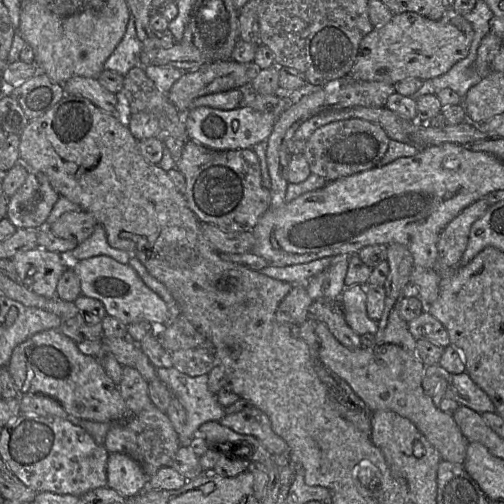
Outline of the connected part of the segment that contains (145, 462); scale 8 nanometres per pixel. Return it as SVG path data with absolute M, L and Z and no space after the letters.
M152 405L150 408L138 413L129 413L124 419L111 423L103 446L109 453L120 453L131 457L150 477L159 469L171 465L180 443L166 414Z

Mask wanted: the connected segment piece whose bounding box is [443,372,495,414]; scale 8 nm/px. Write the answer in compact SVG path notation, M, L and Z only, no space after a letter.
M466 373L451 374L447 378L444 398L456 401L480 414L495 412L495 406L490 397Z

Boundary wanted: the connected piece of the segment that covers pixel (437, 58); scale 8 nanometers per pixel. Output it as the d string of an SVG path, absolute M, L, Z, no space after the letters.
M454 9L448 10L439 20L431 20L415 12L394 14L388 23L375 27L361 40L349 75L356 81L378 81L392 85L411 78L431 80L446 74L457 62L467 57L473 37L470 22Z

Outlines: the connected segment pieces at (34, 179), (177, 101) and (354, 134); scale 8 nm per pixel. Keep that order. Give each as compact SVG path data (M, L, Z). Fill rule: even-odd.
M30 172L24 184L8 198L6 218L17 228L46 227L46 221L60 195L53 189L48 177L42 172Z
M233 60L211 61L197 71L185 72L170 88L167 93L168 100L180 112L187 112L191 103L199 97L216 92L225 92L231 89L239 89L249 84L261 71L254 62L237 63Z
M351 118L334 121L315 130L310 138L305 142L305 149L302 154L307 160L312 174L323 177L329 182L332 182L343 177L374 168L380 168L380 166L377 165L385 156L390 140L391 139L380 125L367 120Z

